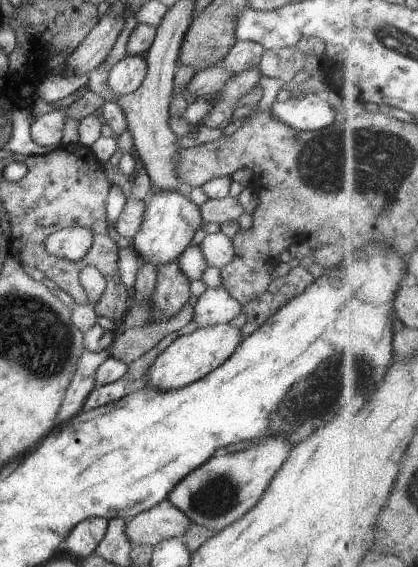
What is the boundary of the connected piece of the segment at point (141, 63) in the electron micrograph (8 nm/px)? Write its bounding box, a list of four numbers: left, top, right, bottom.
[108,54,148,96]

